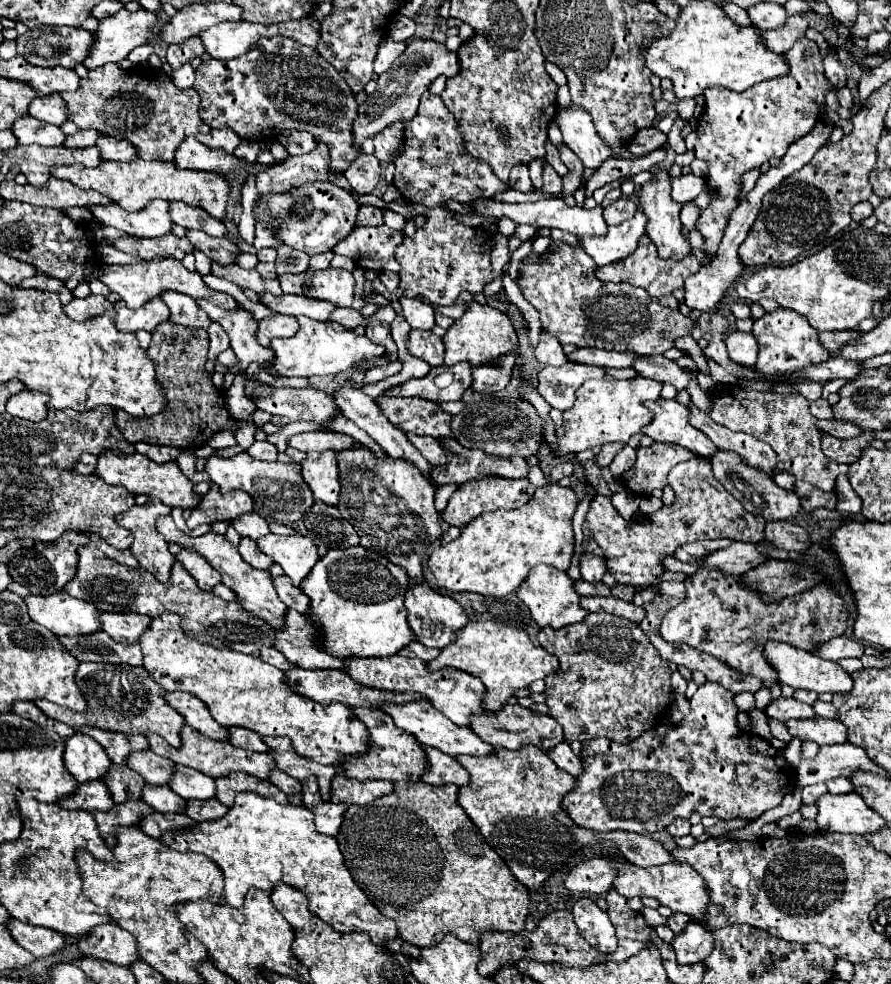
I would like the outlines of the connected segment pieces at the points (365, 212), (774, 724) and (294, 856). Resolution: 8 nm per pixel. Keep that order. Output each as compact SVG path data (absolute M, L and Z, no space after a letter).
M362 205L356 223L358 225L382 225L384 223L384 215L382 215L382 211L378 207Z
M768 719L768 725L774 733L776 739L782 739L782 741L788 741L788 729L786 729L786 723L778 721L778 719Z
M238 793L236 805L230 807L230 811L218 819L218 821L204 821L198 823L196 829L184 829L184 833L172 833L170 837L164 837L164 843L168 847L182 851L182 853L204 853L210 857L222 871L224 871L224 899L230 907L244 905L244 897L250 889L260 889L270 893L276 885L286 883L298 891L302 891L310 899L310 909L318 917L322 917L326 923L330 923L338 933L368 933L372 941L380 947L386 947L388 941L398 939L396 921L390 917L384 917L378 913L378 909L370 903L366 893L354 883L348 867L344 865L342 853L338 849L338 841L334 837L322 835L314 827L314 813L306 807L296 805L280 805L274 799L256 795L256 793Z

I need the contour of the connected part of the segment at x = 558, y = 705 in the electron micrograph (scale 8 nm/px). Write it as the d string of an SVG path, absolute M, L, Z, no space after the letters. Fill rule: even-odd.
M590 613L584 621L574 623L574 625L568 625L568 627L562 627L560 631L556 631L556 629L542 629L542 631L538 633L538 641L540 641L540 645L542 645L548 653L554 653L554 655L558 657L558 661L560 661L558 673L554 673L552 677L546 677L546 679L544 679L544 681L546 681L546 691L544 691L544 693L546 693L546 705L550 707L548 713L550 713L550 717L554 717L554 719L562 725L564 737L566 737L568 743L572 743L572 741L582 741L582 743L584 743L584 741L588 741L588 739L606 737L606 739L610 739L610 741L614 741L614 743L624 743L624 745L628 745L628 743L636 741L642 733L654 729L656 719L662 717L664 713L668 713L670 703L672 703L672 687L670 687L670 675L672 675L672 671L670 671L668 663L660 659L660 653L656 653L656 649L650 645L648 637L644 637L642 629L640 629L636 623L624 621L622 617L616 617L616 615L610 615L610 613Z

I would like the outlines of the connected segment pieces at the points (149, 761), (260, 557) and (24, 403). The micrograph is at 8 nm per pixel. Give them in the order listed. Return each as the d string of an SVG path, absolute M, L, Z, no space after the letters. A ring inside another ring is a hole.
M152 751L134 753L128 759L130 759L128 767L138 771L150 785L168 785L174 771L176 771L176 763L172 759L160 757Z
M242 537L238 551L244 557L244 561L250 563L252 567L256 567L256 569L270 569L274 565L274 561L270 557L266 557L264 553L260 553L256 541L252 541L248 537Z
M24 389L22 393L18 393L8 401L6 411L12 413L14 417L22 417L28 421L42 421L46 419L46 413L48 413L48 407L46 407L48 401L50 397L46 397L44 393Z

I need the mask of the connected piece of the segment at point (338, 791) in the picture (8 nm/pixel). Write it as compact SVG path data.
M336 773L332 779L332 801L350 803L350 805L368 805L370 801L390 795L394 783L390 781L358 781L342 773Z

